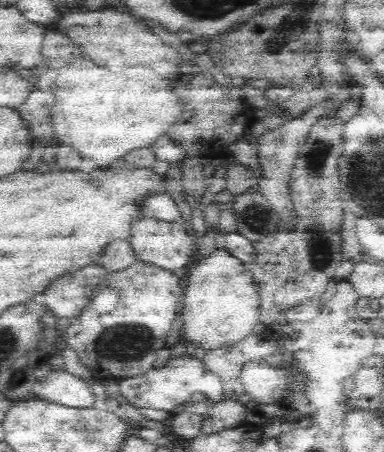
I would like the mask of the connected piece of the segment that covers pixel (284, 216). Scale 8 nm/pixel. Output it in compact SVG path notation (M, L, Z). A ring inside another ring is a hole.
M322 99L314 103L314 106L309 106L304 114L299 114L296 118L287 118L279 127L268 129L258 138L254 138L257 141L260 166L258 187L262 190L268 202L272 204L275 212L279 214L280 221L282 222L292 222L293 207L292 199L289 198L288 182L300 147L307 139L309 130L316 120L326 114L326 108L334 107L334 105L333 102Z

